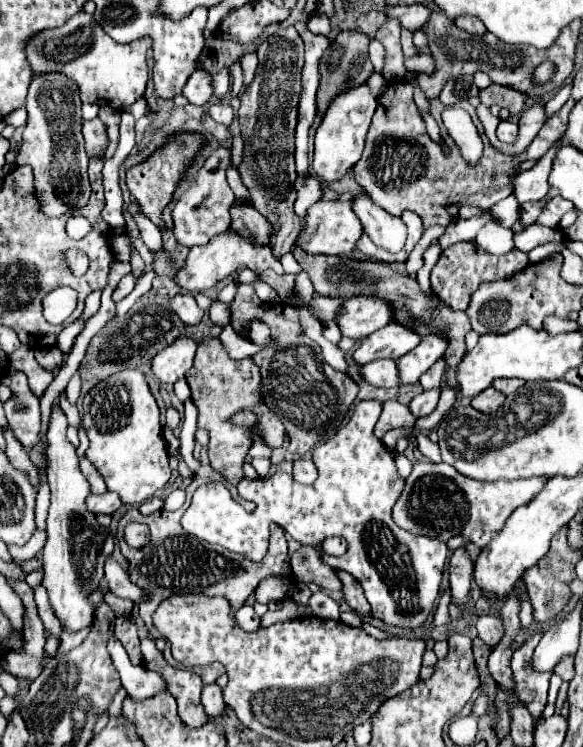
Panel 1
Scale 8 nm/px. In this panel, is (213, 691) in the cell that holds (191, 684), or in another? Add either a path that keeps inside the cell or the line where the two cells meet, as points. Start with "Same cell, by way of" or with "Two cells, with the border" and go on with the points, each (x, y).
Two cells, with the border (204, 686), (201, 693), (201, 703), (203, 704), (205, 713), (211, 718), (211, 721)

